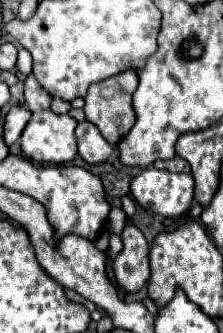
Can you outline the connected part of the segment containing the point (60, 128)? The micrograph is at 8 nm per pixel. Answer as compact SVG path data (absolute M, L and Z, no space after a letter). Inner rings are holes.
M32 74L26 78L24 98L26 98L26 106L32 110L32 118L30 118L26 130L22 132L22 138L20 138L22 152L34 162L44 162L44 164L68 164L68 162L72 162L74 156L78 154L76 136L74 136L78 122L74 118L70 118L68 114L58 116L58 114L50 112L50 108L48 108L50 94L44 92L44 88L40 88L38 80Z

